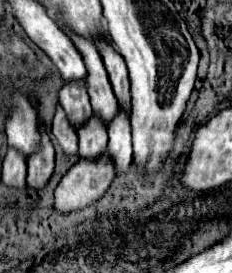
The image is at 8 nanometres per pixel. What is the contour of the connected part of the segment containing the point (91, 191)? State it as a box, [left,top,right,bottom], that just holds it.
[55,155,115,213]

